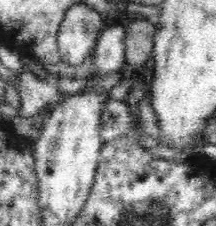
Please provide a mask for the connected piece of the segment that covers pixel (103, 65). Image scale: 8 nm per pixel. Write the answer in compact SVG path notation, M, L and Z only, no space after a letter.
M111 18L107 21L101 36L98 37L92 59L89 56L78 66L59 63L56 65L56 69L50 71L50 74L54 75L54 71L56 71L59 77L79 79L94 78L96 75L105 76L114 72L121 73L126 59L126 27L127 25L124 23L114 23Z

